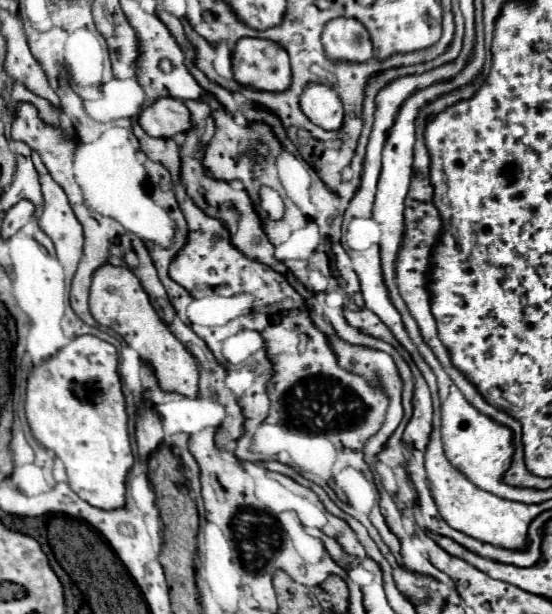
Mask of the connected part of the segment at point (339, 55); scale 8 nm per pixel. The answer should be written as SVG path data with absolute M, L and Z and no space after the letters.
M335 18L323 30L323 48L333 62L367 62L373 56L373 46L367 30L357 20Z

